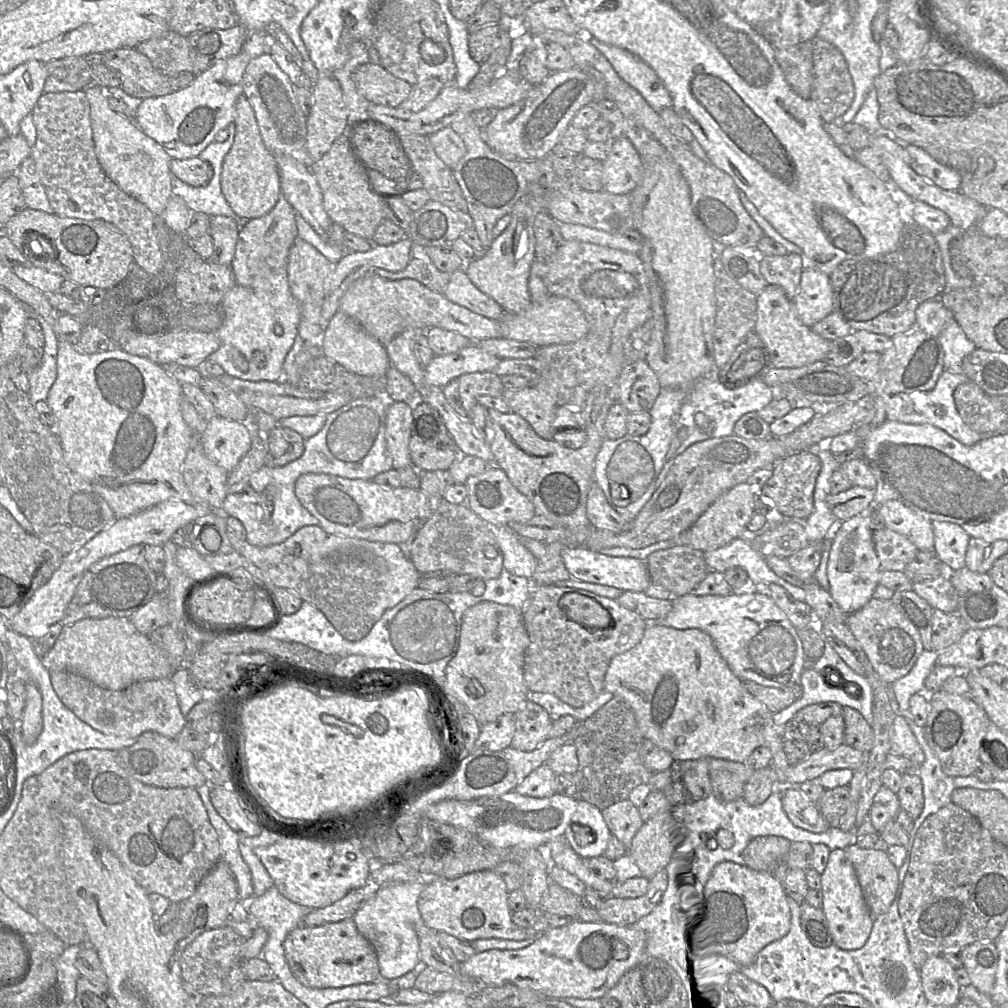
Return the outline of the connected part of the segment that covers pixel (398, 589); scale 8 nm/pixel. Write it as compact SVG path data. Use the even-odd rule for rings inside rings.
M320 525L304 526L280 544L253 546L228 529L228 538L240 555L253 562L271 587L285 588L324 613L334 628L347 640L359 641L372 629L383 613L396 606L418 587L420 573L395 543L375 542L330 534Z

